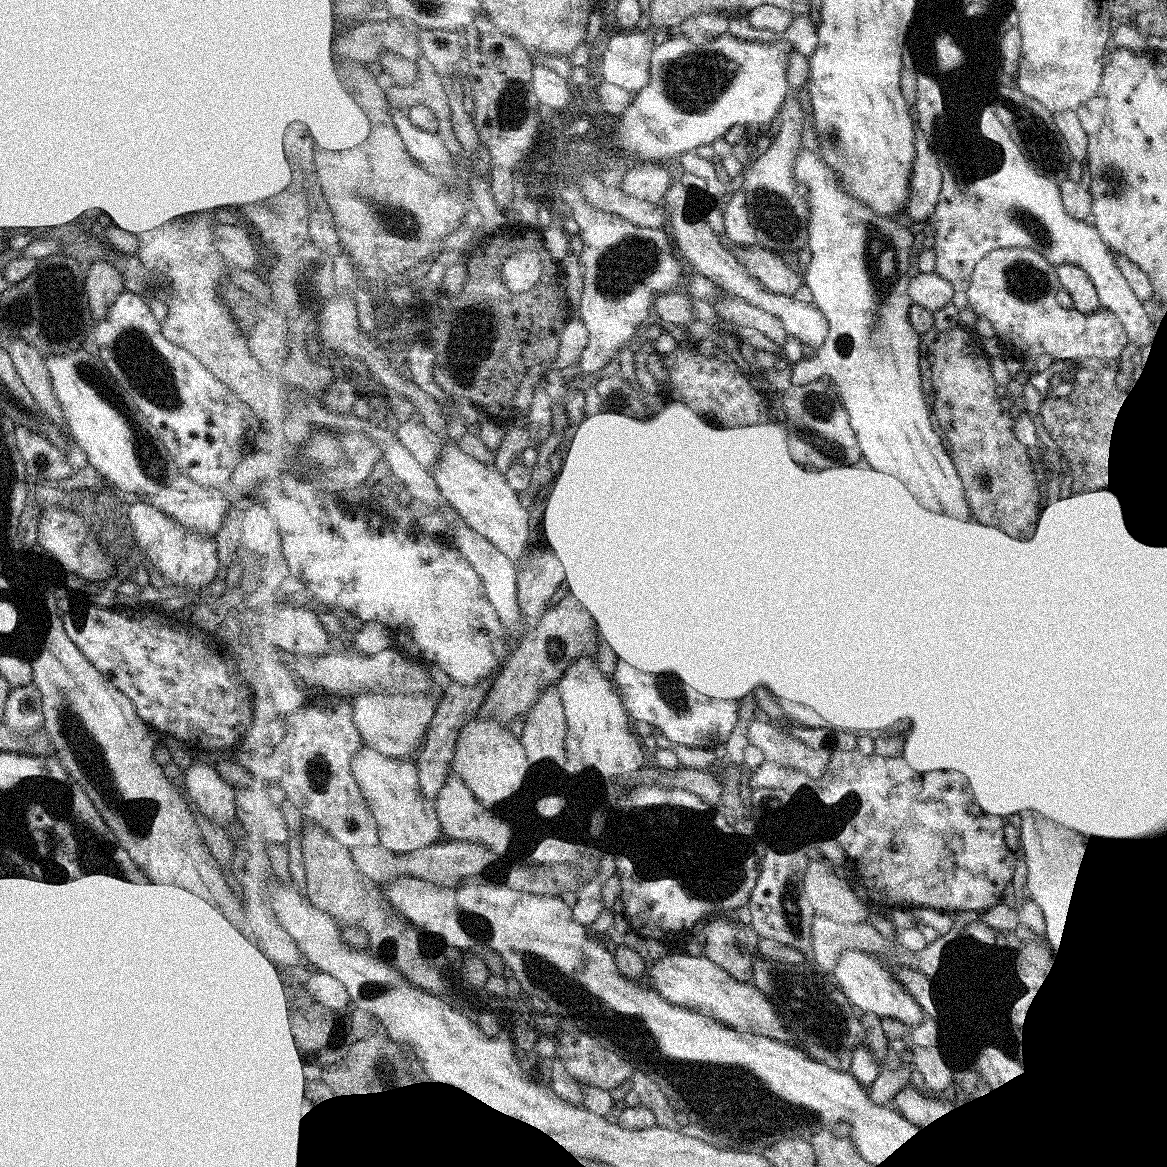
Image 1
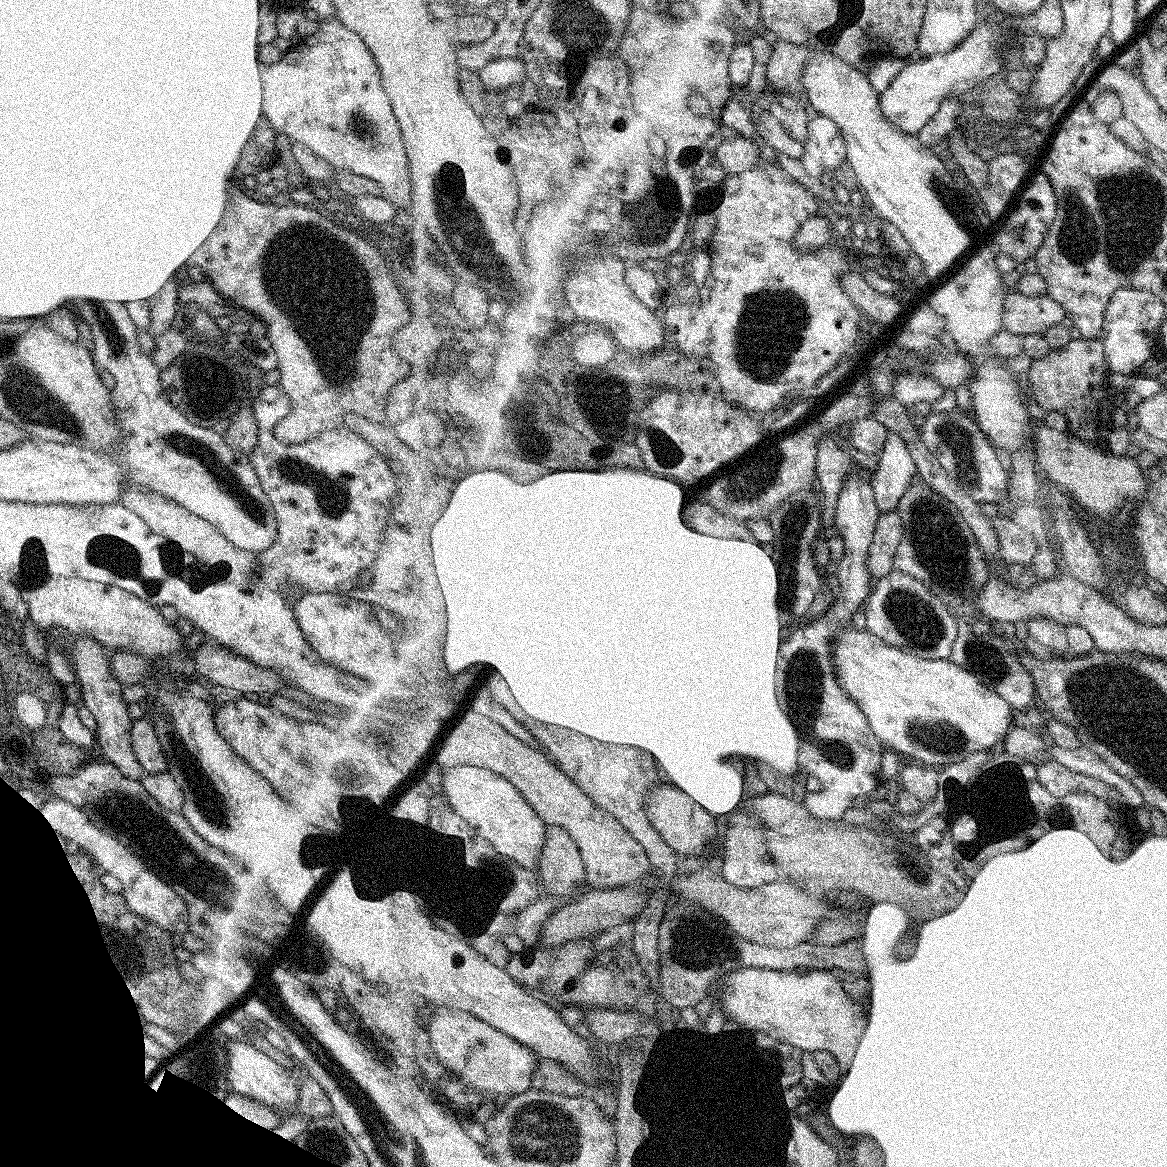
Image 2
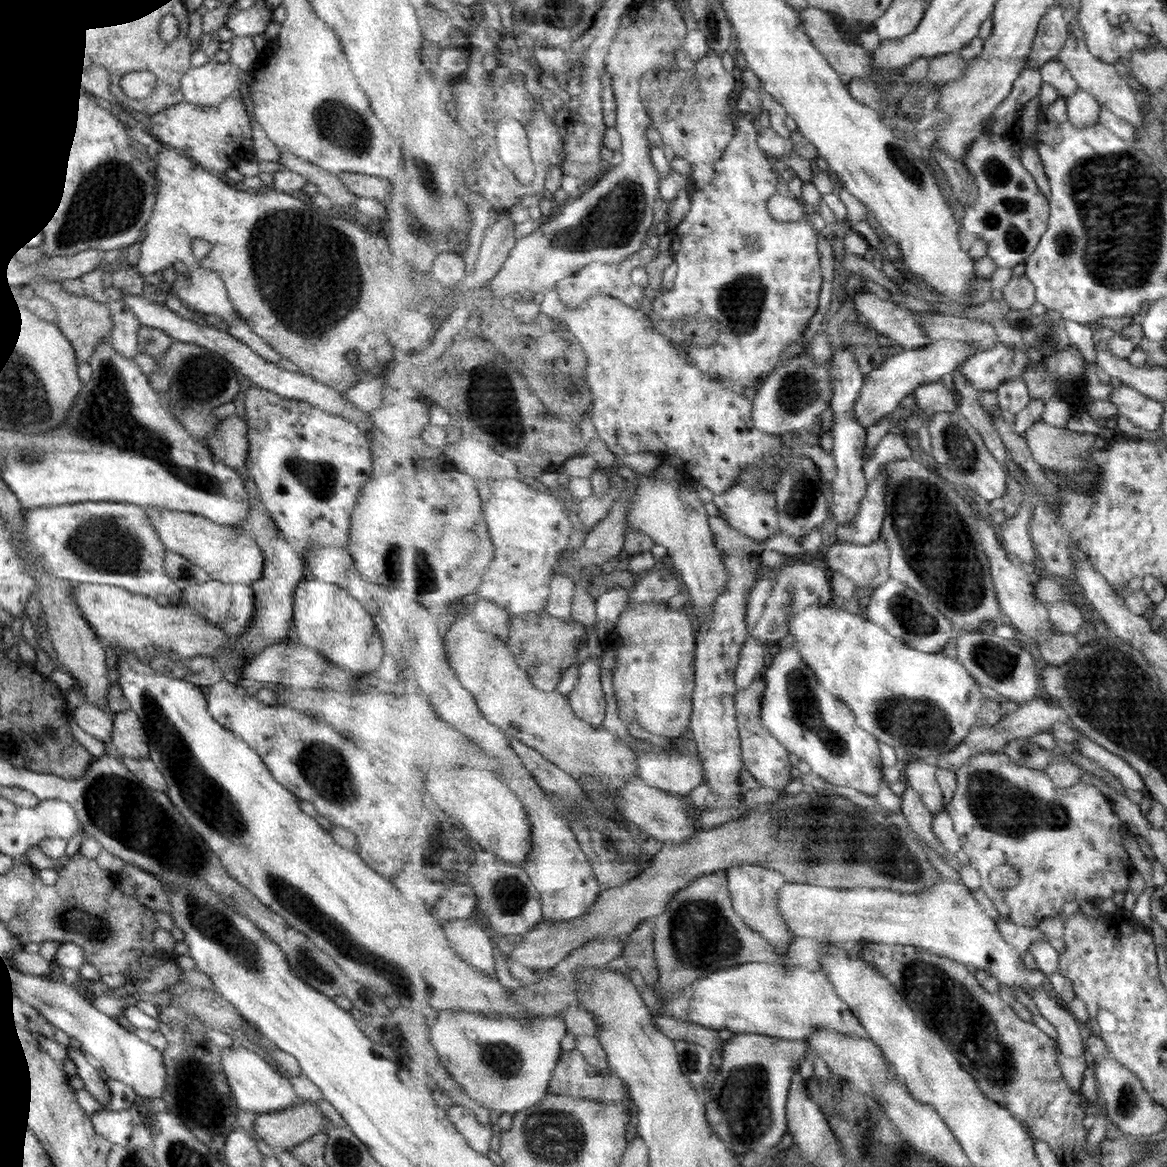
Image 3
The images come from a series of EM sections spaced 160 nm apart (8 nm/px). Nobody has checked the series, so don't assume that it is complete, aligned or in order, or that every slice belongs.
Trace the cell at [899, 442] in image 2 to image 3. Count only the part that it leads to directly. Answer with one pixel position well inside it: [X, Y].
[867, 529]

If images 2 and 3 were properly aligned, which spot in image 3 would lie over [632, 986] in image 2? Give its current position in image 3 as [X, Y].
[638, 990]

